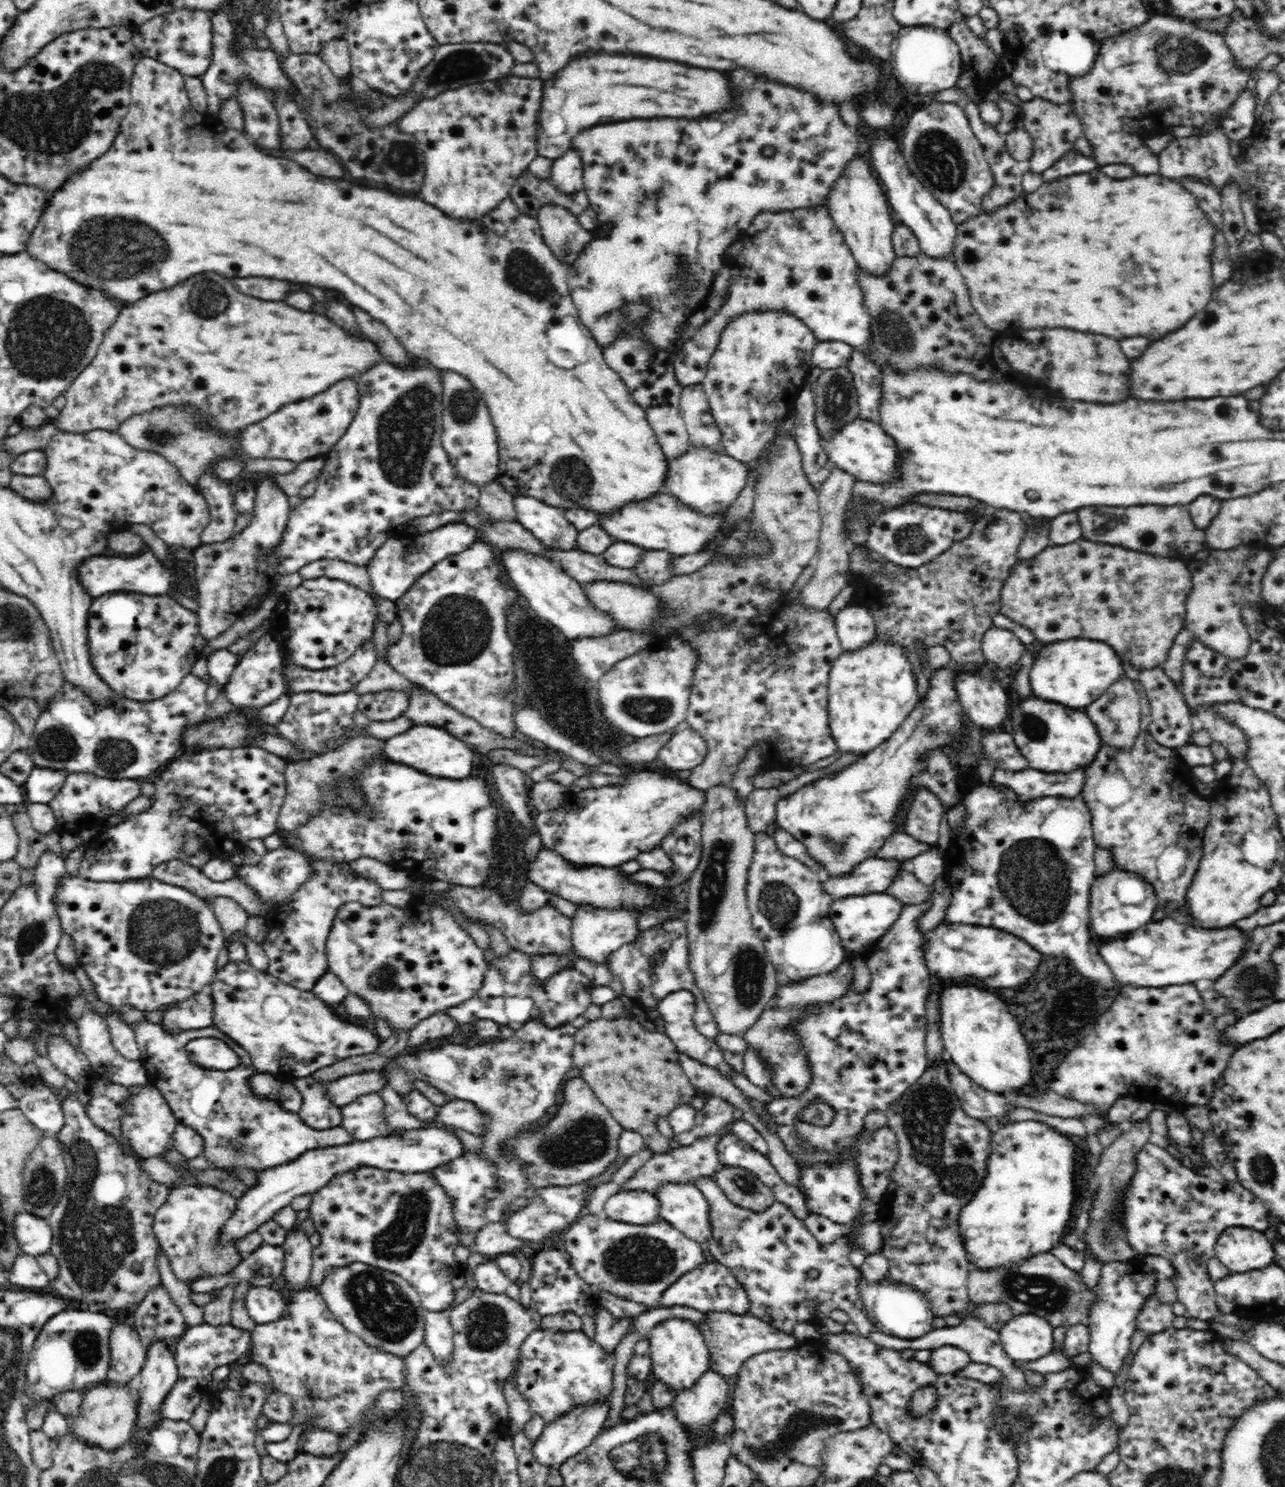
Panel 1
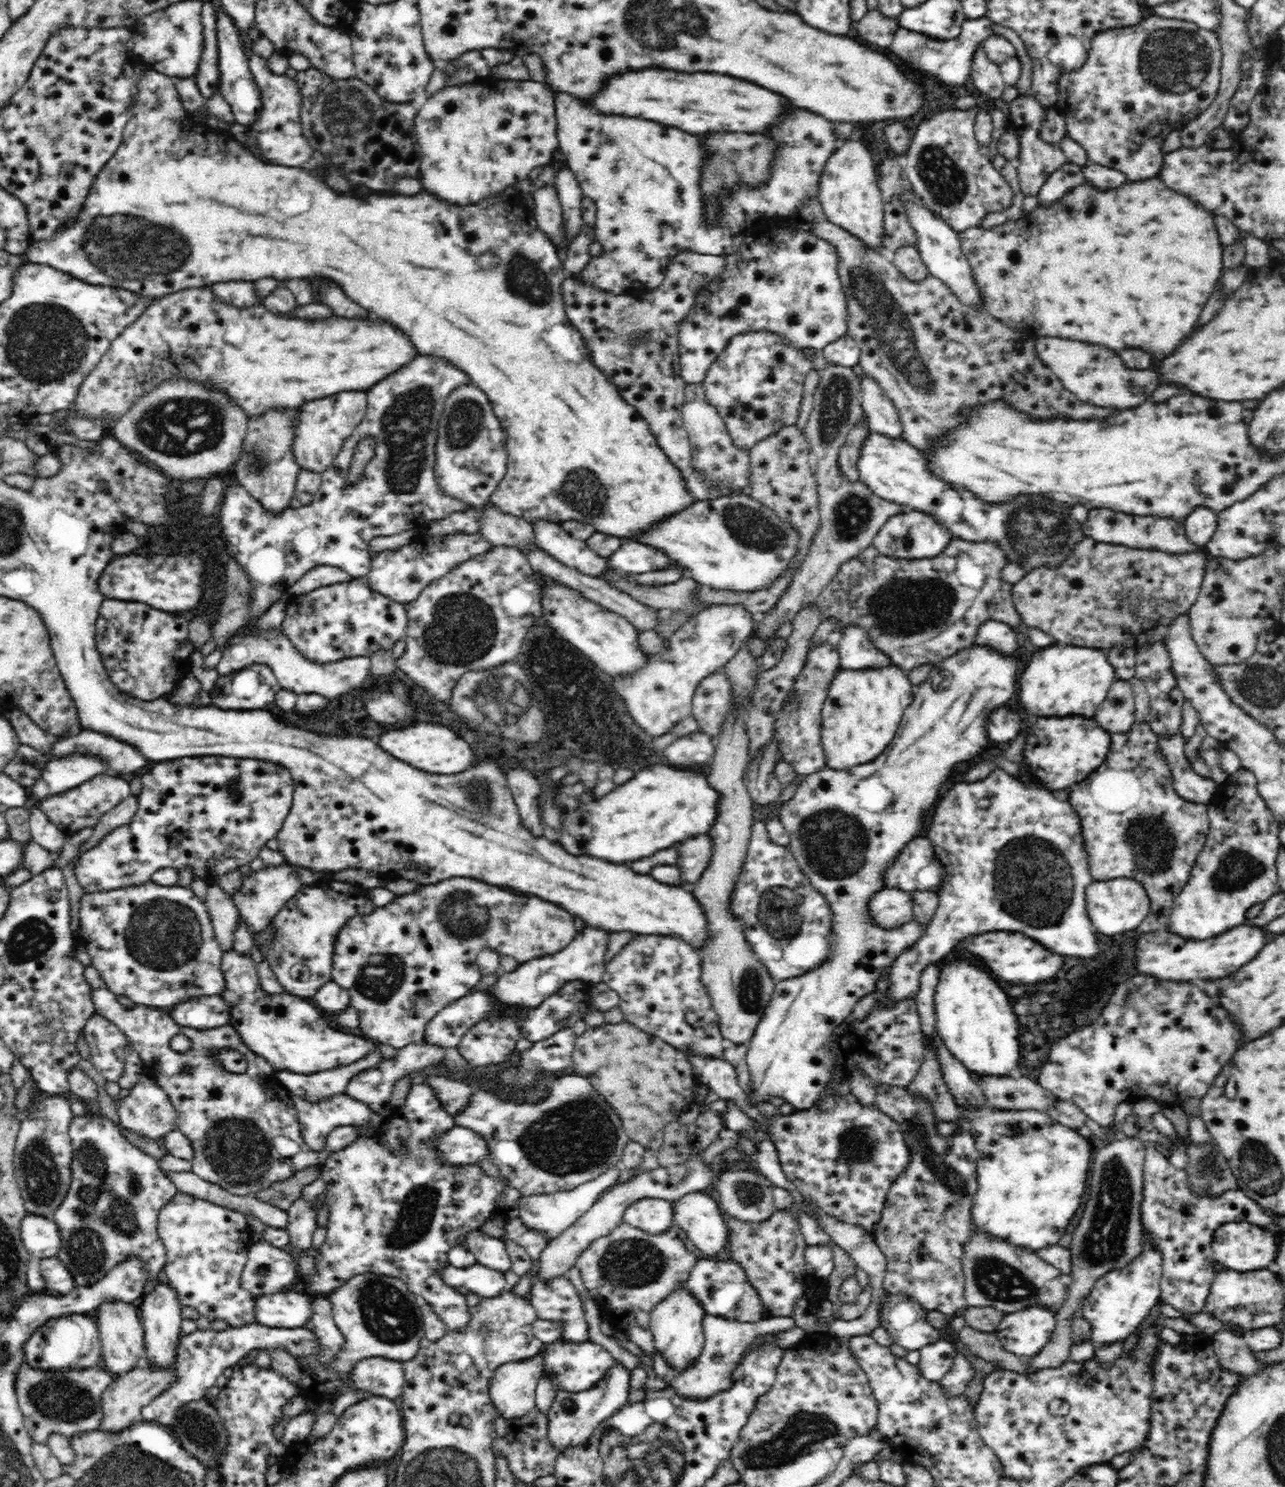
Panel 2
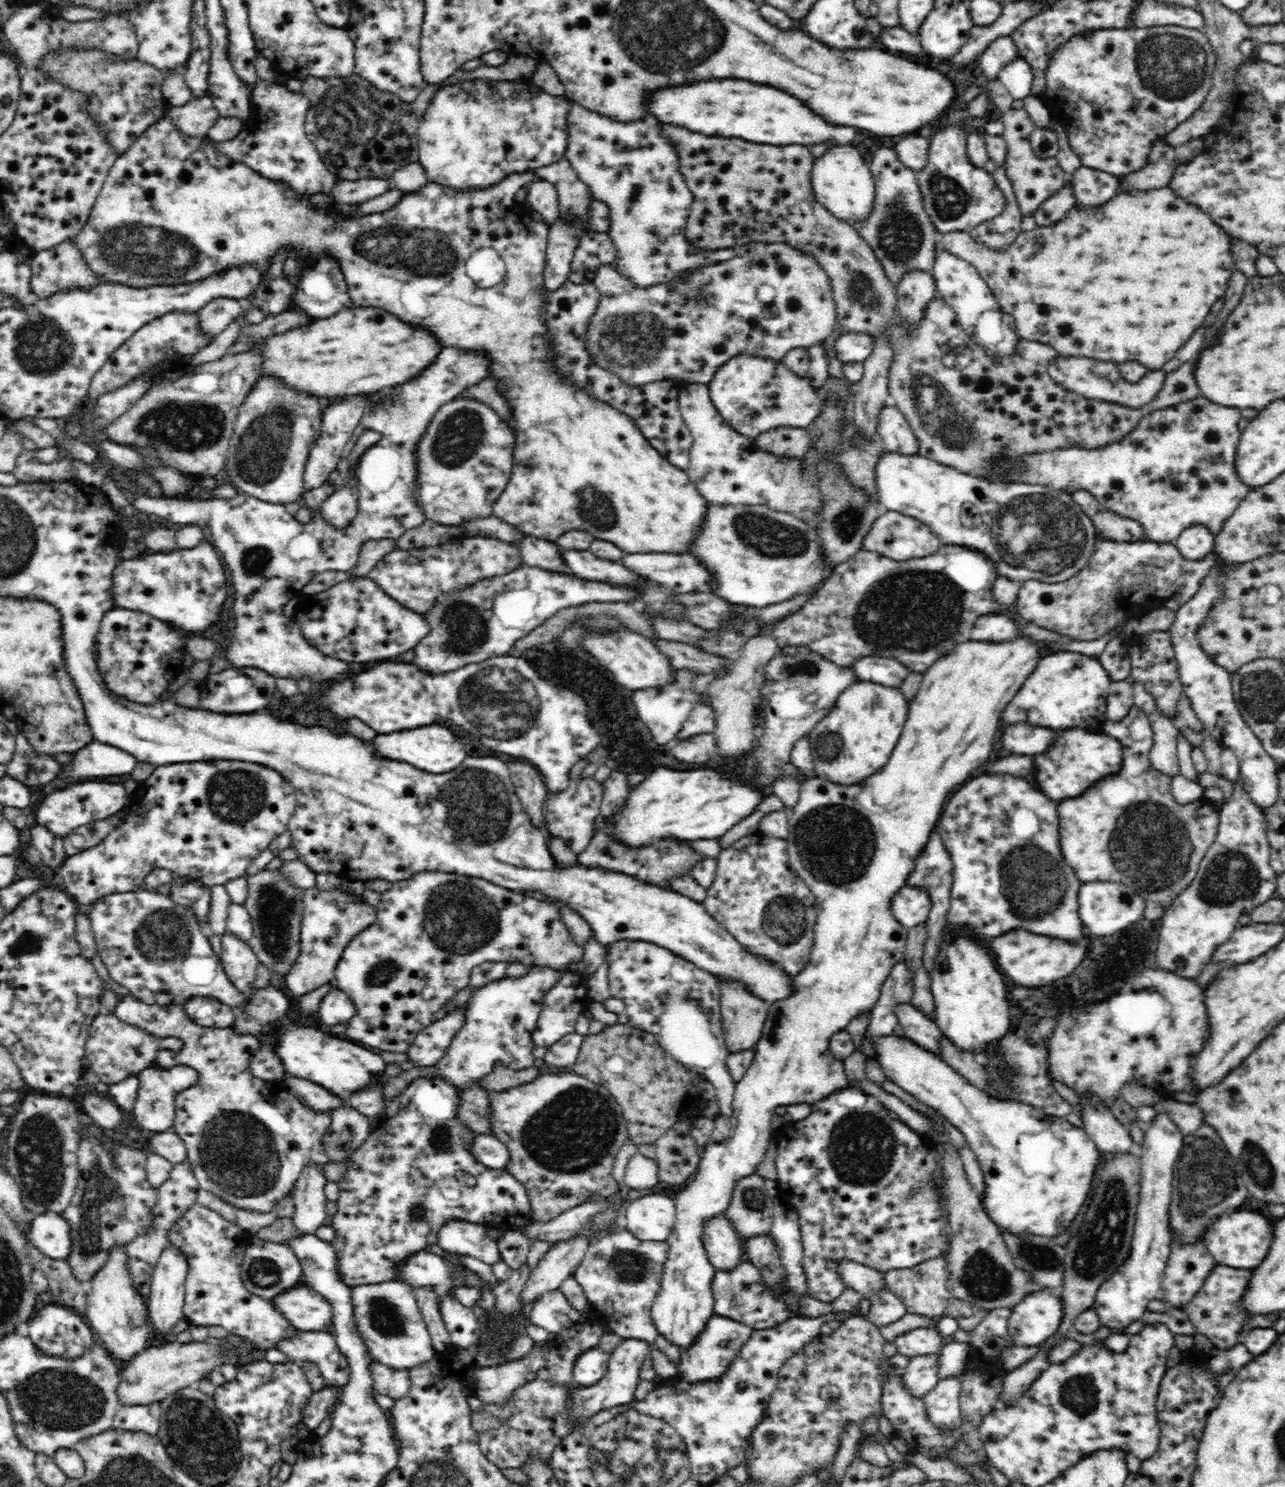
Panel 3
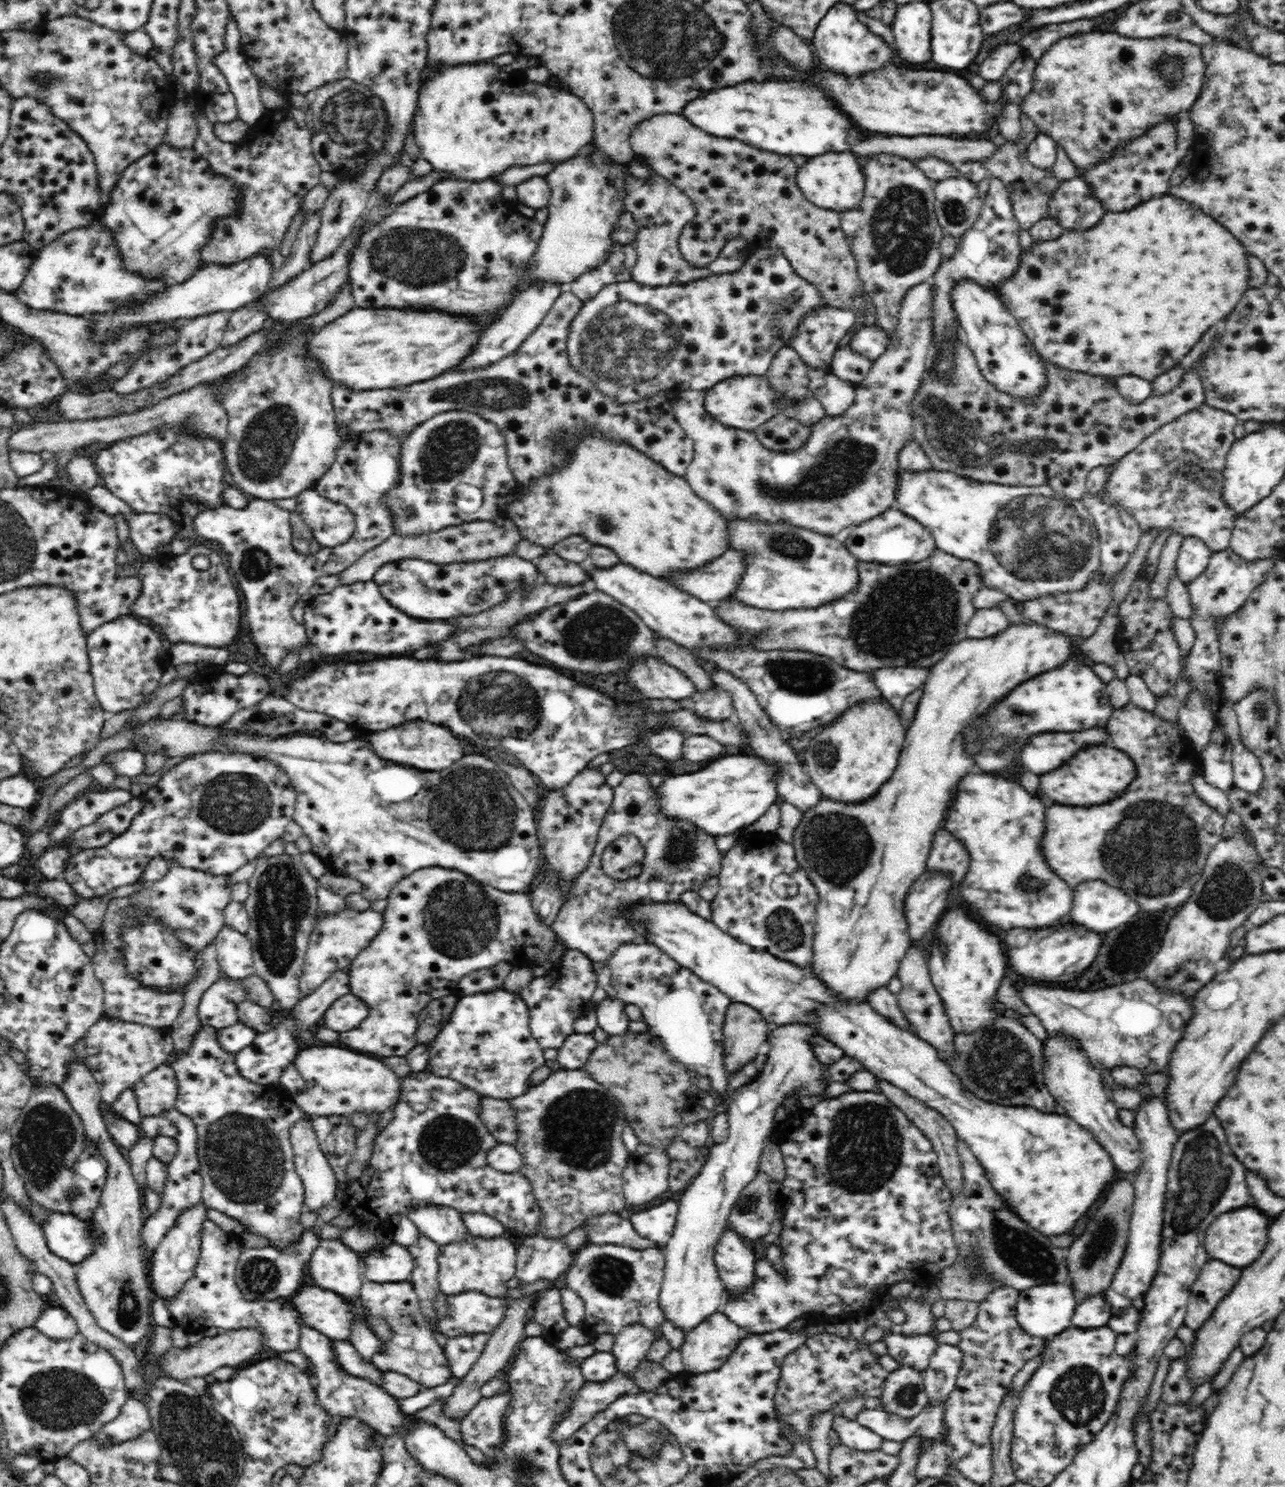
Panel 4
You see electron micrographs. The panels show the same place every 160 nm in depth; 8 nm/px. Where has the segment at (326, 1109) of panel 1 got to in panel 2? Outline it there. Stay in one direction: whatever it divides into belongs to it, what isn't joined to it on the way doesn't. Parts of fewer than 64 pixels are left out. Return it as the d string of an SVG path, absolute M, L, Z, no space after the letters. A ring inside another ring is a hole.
M380 1050L374 1054L368 1054L368 1058L362 1058L355 1063L334 1069L322 1071L311 1075L296 1074L287 1070L276 1070L276 1078L291 1092L297 1094L306 1101L329 1100L334 1094L345 1092L348 1083L359 1072L376 1066L382 1061Z

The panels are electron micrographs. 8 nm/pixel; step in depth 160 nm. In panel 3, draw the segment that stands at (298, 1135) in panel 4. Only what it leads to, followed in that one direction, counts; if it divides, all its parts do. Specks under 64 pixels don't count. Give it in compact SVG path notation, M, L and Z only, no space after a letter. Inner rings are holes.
M310 1162L299 1174L290 1201L295 1205L291 1218L294 1226L304 1235L315 1234L326 1218L326 1201L324 1187L329 1181L318 1162Z

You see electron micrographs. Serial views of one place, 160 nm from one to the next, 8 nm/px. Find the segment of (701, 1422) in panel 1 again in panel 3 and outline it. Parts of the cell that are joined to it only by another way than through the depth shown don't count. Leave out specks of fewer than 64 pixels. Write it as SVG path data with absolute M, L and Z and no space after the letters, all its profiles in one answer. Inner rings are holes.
M714 1315L706 1324L705 1330L698 1335L696 1340L682 1351L680 1362L677 1366L678 1375L688 1383L707 1382L720 1378L729 1369L733 1358L740 1352L740 1347L752 1336L753 1330L745 1324L732 1319Z

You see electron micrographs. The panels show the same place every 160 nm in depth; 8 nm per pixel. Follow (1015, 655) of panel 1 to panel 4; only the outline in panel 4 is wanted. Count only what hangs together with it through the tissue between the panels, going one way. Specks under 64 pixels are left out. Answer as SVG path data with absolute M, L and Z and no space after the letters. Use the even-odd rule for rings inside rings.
M998 607L976 610L967 624L967 638L988 638L1006 630L1010 619Z

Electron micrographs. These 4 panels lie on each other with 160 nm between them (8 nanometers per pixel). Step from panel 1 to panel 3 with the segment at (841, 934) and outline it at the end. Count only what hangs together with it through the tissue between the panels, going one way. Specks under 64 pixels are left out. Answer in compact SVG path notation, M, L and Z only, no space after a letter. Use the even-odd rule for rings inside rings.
M921 886L902 887L892 898L892 913L904 928L913 929L928 920L932 903Z

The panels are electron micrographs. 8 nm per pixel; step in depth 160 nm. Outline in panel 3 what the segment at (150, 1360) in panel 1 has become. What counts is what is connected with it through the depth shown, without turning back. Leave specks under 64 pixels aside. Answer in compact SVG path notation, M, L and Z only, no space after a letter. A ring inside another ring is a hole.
M174 1241L161 1252L158 1263L153 1271L153 1278L148 1298L148 1311L150 1312L150 1322L156 1328L156 1334L168 1334L170 1328L174 1327L179 1320L184 1318L183 1304L185 1300L185 1282L190 1272L188 1265L189 1254Z

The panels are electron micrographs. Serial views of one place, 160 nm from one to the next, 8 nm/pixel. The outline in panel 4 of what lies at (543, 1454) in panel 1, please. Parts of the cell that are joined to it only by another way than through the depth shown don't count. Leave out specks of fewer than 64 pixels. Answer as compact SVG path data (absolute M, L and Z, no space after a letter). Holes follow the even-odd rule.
M642 1323L630 1325L616 1335L611 1353L615 1356L618 1373L633 1374L658 1335L658 1331L650 1330Z

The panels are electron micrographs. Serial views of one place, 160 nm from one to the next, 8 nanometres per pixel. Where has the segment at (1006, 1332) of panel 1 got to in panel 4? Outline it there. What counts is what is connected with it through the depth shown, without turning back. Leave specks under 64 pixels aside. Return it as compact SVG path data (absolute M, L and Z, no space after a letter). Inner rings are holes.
M1068 1283L1034 1286L1020 1291L1015 1306L1016 1319L1020 1329L1032 1337L1040 1337L1041 1339L1064 1332L1072 1326L1072 1316L1078 1304L1076 1298L1074 1298L1074 1292L1074 1287L1072 1287L1072 1284L1068 1285Z

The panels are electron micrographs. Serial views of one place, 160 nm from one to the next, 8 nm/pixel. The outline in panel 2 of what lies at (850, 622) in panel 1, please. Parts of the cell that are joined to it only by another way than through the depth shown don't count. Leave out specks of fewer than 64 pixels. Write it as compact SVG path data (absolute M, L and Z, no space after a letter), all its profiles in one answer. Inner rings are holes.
M854 625L843 630L837 650L839 666L846 670L881 669L892 665L891 658L872 644L864 629Z

